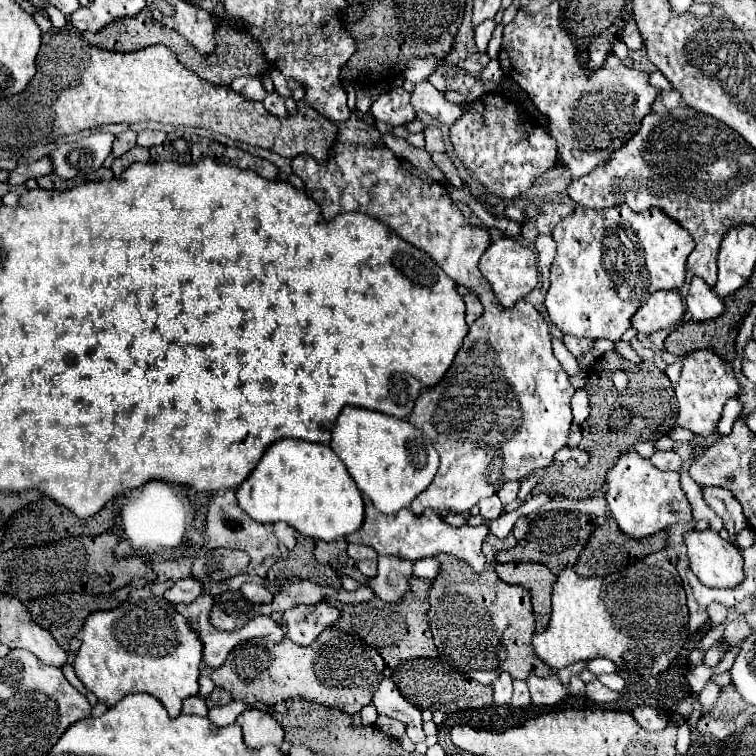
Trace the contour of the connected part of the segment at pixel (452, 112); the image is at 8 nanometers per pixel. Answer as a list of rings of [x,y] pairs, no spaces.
[[[420,82],[414,88],[412,94],[412,106],[414,110],[422,110],[428,112],[432,118],[436,118],[438,122],[452,126],[458,116],[462,116],[462,104],[452,104],[448,100],[444,100],[442,92],[438,92],[430,82]]]

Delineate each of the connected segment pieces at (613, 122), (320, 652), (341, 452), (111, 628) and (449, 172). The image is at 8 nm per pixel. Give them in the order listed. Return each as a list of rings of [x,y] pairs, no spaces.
[[[552,2],[544,10],[540,10],[534,16],[526,16],[524,12],[518,12],[516,18],[504,26],[504,42],[500,50],[500,66],[504,72],[512,76],[516,84],[530,96],[530,100],[536,104],[536,108],[548,116],[550,126],[546,128],[550,136],[558,142],[558,154],[560,162],[572,172],[572,180],[578,180],[578,176],[590,174],[596,164],[606,164],[610,156],[622,148],[638,132],[640,122],[646,114],[652,112],[654,98],[660,94],[660,88],[654,88],[650,84],[650,74],[624,66],[614,54],[610,54],[600,70],[588,72],[580,68],[574,40],[566,34],[566,30],[560,26],[560,6],[558,2]]]
[[[326,628],[310,646],[298,646],[290,640],[272,644],[268,640],[248,640],[234,648],[226,662],[210,672],[212,682],[232,694],[234,700],[248,704],[262,702],[274,706],[290,698],[318,702],[348,714],[360,712],[370,704],[374,690],[386,678],[382,672],[382,652],[366,640],[346,632],[346,628]]]
[[[342,408],[332,432],[330,448],[344,462],[360,492],[366,494],[382,514],[394,514],[408,508],[410,502],[430,486],[438,470],[438,454],[430,438],[426,442],[422,430],[408,420],[366,408]]]
[[[140,588],[130,592],[128,600],[114,610],[108,612],[94,612],[86,618],[82,628],[82,646],[76,652],[74,672],[84,682],[84,686],[104,700],[108,706],[122,700],[126,694],[146,692],[156,696],[168,714],[176,718],[182,710],[182,702],[190,696],[198,694],[198,676],[200,676],[200,662],[202,662],[202,640],[198,640],[194,628],[186,624],[186,618],[176,612],[174,604],[170,604],[164,596],[152,594],[150,588]]]
[[[433,153],[431,159],[449,180],[455,180],[455,186],[462,185],[462,181],[455,169],[453,162],[445,153]]]

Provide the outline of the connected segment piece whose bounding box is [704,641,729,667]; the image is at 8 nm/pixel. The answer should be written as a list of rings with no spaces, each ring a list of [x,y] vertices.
[[[717,641],[709,650],[706,651],[704,664],[714,667],[728,652],[729,648],[720,641]]]

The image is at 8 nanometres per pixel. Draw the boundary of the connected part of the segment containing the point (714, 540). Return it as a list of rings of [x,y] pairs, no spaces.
[[[690,530],[690,532],[684,534],[684,540],[686,540],[686,546],[688,546],[690,568],[704,586],[708,586],[708,588],[734,588],[734,586],[744,582],[744,558],[742,558],[742,552],[734,544],[730,544],[728,540],[722,540],[718,536],[718,532]]]

